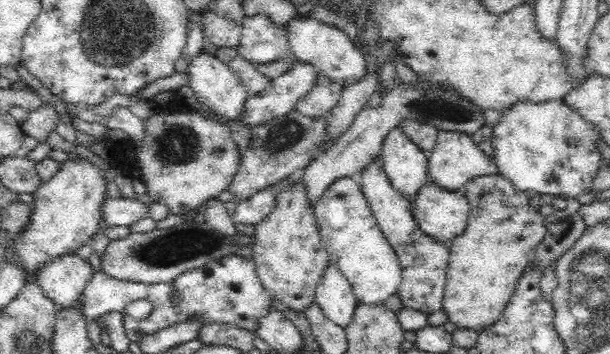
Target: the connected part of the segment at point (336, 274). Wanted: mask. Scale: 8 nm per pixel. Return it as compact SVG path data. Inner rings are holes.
M330 264L322 273L316 289L316 303L326 318L342 330L353 323L357 299L348 280L336 266Z

